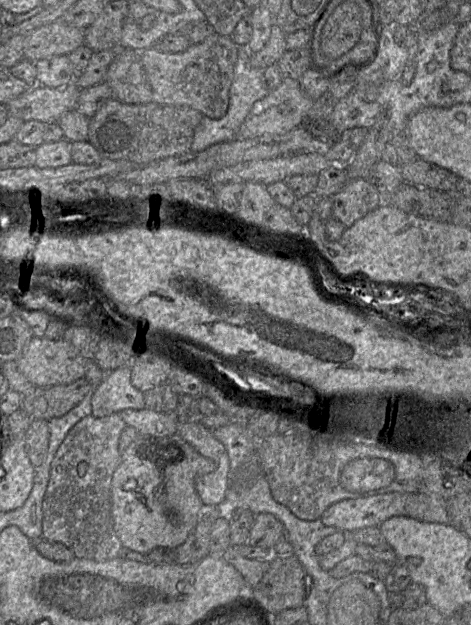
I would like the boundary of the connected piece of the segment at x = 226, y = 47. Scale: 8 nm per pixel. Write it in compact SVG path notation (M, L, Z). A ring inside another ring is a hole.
M213 33L202 43L180 53L164 53L156 48L141 51L140 59L152 89L153 102L187 106L211 119L223 118L229 106L229 90L240 49L231 36Z

